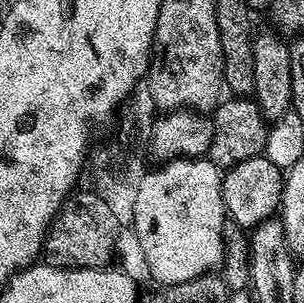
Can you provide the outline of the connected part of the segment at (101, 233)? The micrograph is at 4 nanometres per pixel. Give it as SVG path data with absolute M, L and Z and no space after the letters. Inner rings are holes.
M77 190L70 195L69 199L62 204L57 211L56 218L50 222L49 230L45 234L45 241L41 243L41 256L44 263L56 268L107 268L110 267L113 251L117 248L117 234L119 227L111 210L105 202L93 190L81 192Z

